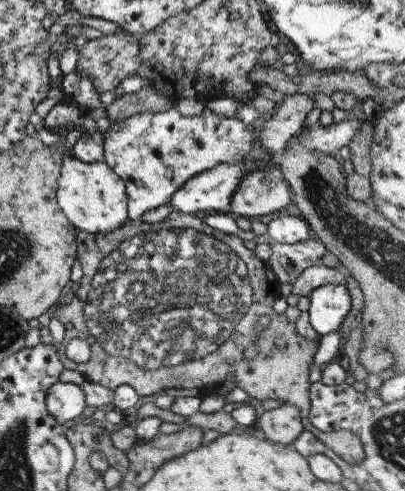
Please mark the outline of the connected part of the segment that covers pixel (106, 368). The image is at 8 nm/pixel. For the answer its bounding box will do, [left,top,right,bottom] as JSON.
[52,229,364,464]

